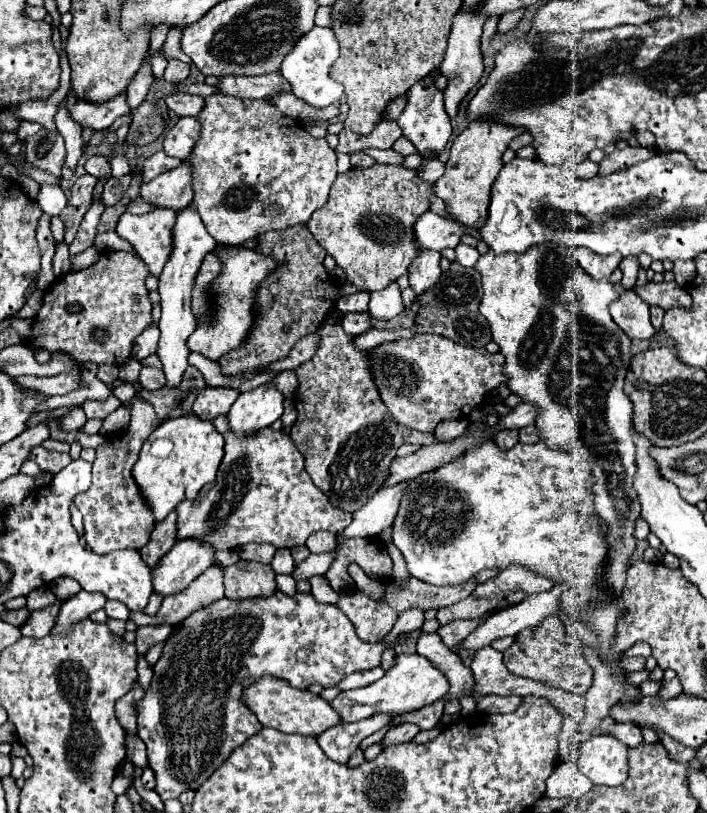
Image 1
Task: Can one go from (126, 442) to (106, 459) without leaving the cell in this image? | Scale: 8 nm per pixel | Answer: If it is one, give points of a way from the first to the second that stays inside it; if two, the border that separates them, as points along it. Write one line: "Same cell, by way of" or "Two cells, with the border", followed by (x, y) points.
Same cell, by way of (116, 448)

